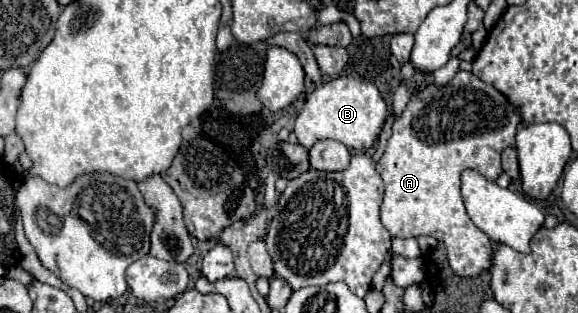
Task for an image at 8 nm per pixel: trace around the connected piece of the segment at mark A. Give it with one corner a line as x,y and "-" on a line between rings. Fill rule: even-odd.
462,71
444,87
428,85
420,93
412,95
404,109
404,115
394,121
392,137
388,139
386,151
376,165
376,171
380,173
386,187
380,207
382,225
390,231
392,237
432,235
434,239
440,239
446,245
450,267
462,277
476,277
482,269
488,269
492,241
472,223
472,219
464,211
464,203
460,197
460,173
464,169
476,169
486,179
496,181
496,177
502,173
500,151
514,145
518,127
520,117
516,115
508,99
498,93
490,83
480,81
472,73

